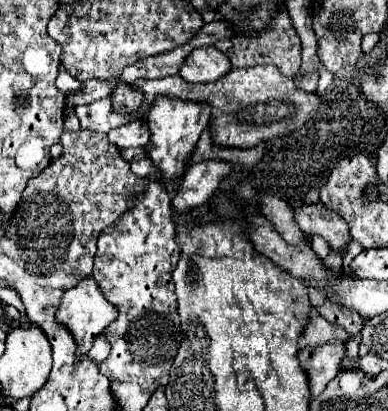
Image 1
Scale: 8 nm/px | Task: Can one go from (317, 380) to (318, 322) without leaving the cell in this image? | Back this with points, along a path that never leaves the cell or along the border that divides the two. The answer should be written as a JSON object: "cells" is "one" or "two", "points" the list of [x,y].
{"cells":"two","points":[[301,349],[305,348],[306,346],[320,346],[323,343],[330,341],[347,342]]}

